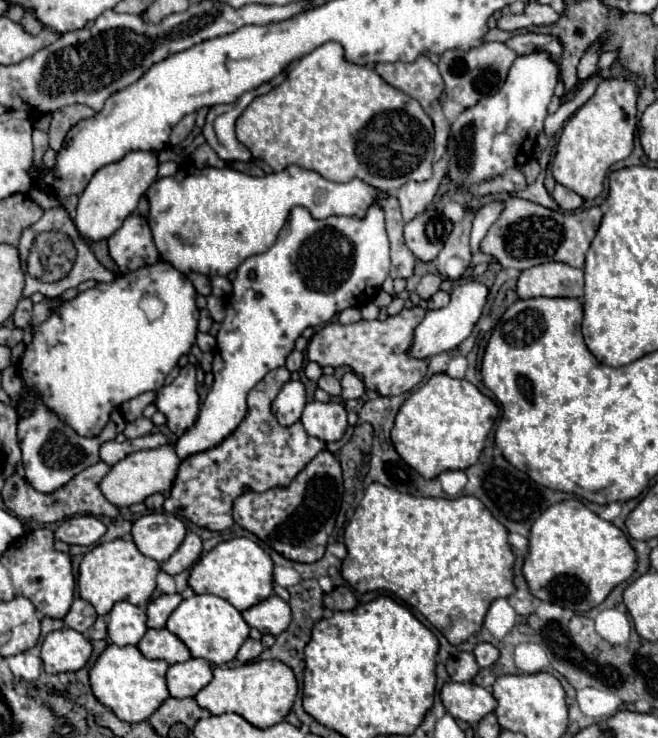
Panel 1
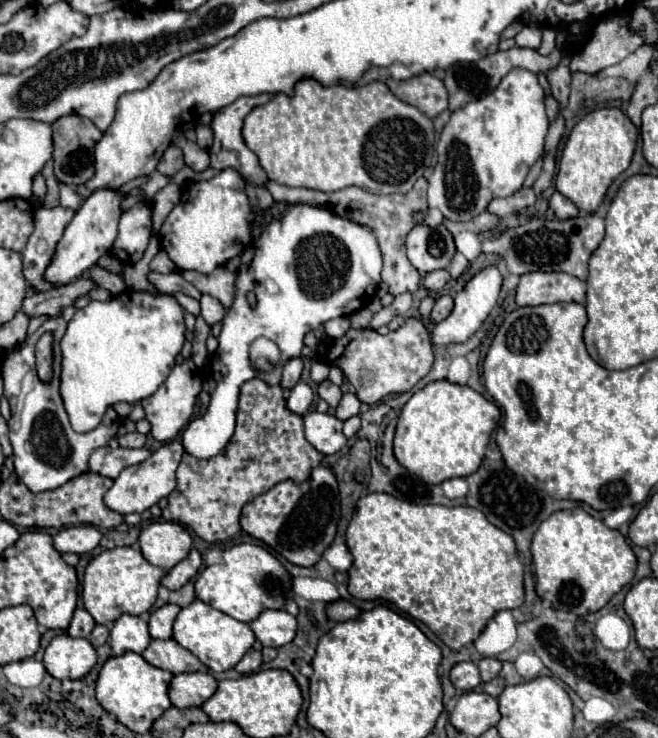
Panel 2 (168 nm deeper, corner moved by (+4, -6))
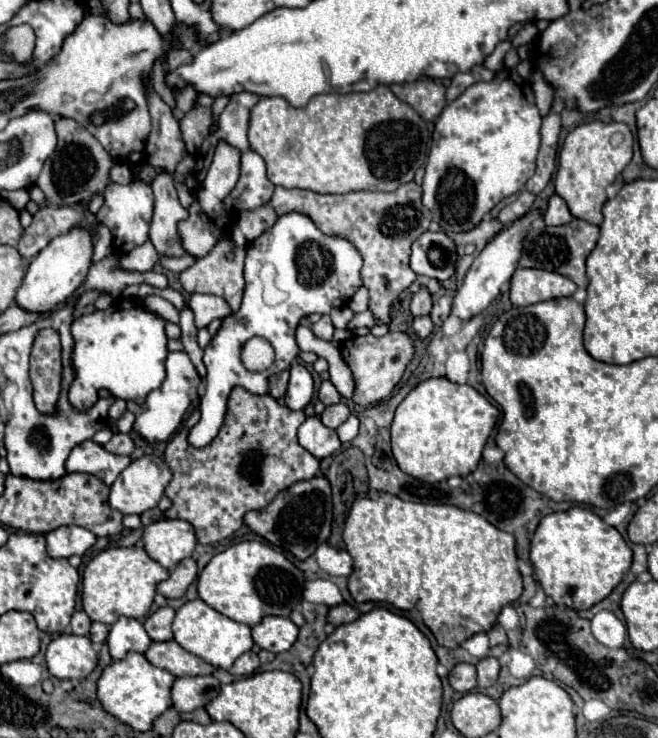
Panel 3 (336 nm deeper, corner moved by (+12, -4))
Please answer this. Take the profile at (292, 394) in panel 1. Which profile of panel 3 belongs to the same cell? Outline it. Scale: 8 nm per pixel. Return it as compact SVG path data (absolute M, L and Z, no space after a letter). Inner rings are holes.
M292 365L290 367L290 383L288 391L284 395L284 401L290 409L304 409L314 393L314 381L312 375L304 365Z

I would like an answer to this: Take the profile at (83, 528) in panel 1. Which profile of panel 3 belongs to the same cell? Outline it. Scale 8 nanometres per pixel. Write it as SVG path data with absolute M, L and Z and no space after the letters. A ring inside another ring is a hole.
M78 525L58 527L46 535L50 557L84 555L86 549L94 545L94 541L96 541L96 535L84 527L78 527Z

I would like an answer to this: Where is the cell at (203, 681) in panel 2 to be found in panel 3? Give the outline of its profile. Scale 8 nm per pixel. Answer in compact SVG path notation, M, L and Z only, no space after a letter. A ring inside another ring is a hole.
M212 675L198 677L176 677L172 685L172 707L176 711L194 711L204 707L220 693L220 681Z

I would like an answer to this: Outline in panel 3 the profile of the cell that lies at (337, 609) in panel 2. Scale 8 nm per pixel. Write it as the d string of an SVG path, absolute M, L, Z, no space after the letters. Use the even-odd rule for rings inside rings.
M340 603L340 605L334 605L334 607L330 607L330 611L328 611L328 621L332 623L332 625L342 625L342 623L350 623L350 621L354 621L354 619L358 619L358 609L354 609L352 605L348 605L348 603Z

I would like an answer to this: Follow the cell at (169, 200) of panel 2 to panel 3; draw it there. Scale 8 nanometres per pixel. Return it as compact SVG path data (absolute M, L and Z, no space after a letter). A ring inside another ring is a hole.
M148 239L144 245L138 245L128 255L124 255L120 267L126 271L150 271L156 265L156 261L158 261L158 253L152 241Z

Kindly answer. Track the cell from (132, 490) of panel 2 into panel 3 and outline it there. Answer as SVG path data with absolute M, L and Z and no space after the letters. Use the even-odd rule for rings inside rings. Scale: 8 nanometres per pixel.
M144 455L136 461L132 461L114 481L114 485L110 487L110 495L108 495L108 503L112 505L112 509L120 511L120 513L144 513L152 507L158 505L160 497L164 495L164 487L170 483L172 479L172 471L168 469L168 463L158 457L158 455Z

